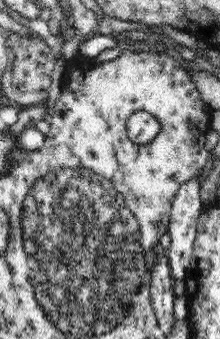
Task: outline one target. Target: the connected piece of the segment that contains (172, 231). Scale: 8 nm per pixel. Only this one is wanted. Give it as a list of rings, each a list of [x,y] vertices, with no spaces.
[[[199,175],[181,186],[172,201],[168,224],[171,247],[167,253],[168,264],[173,279],[183,280],[186,269],[193,262],[193,246],[197,234],[198,219],[204,210],[201,203],[200,187],[203,183]]]

